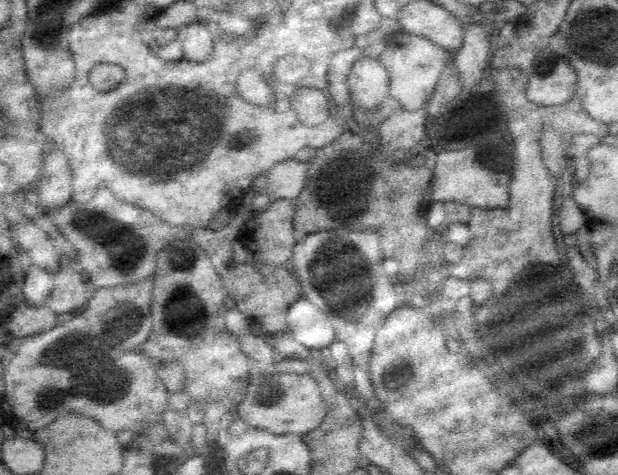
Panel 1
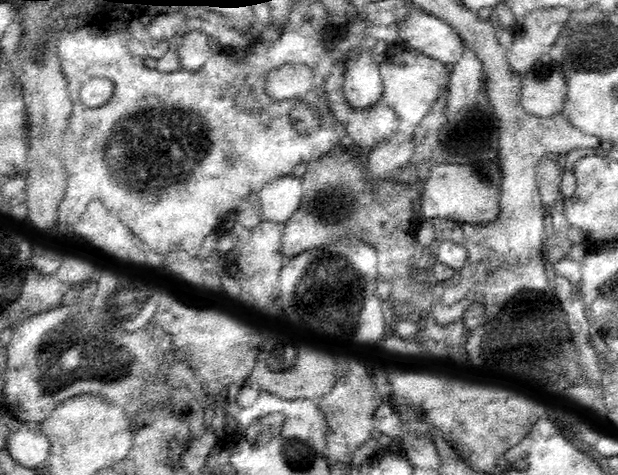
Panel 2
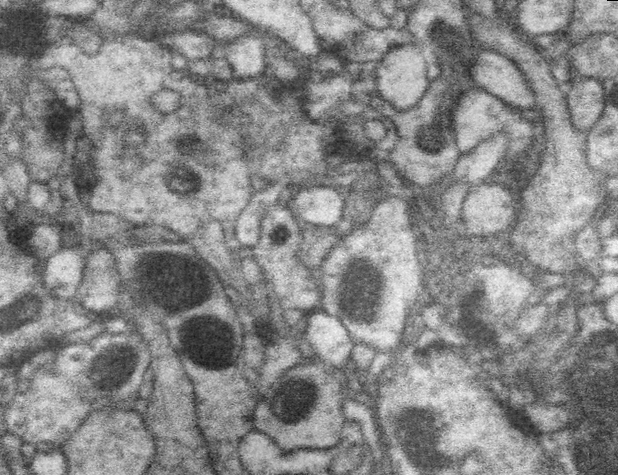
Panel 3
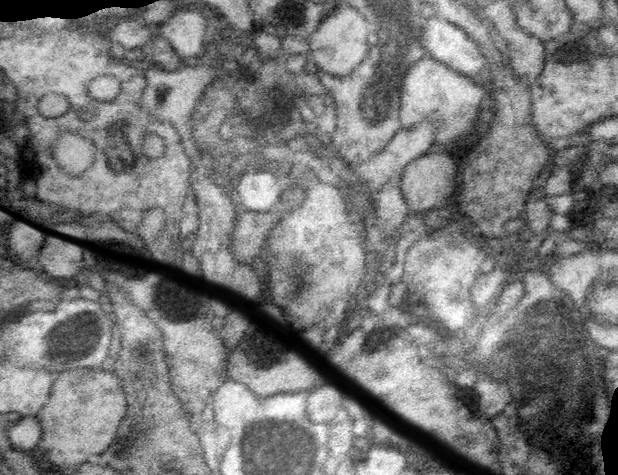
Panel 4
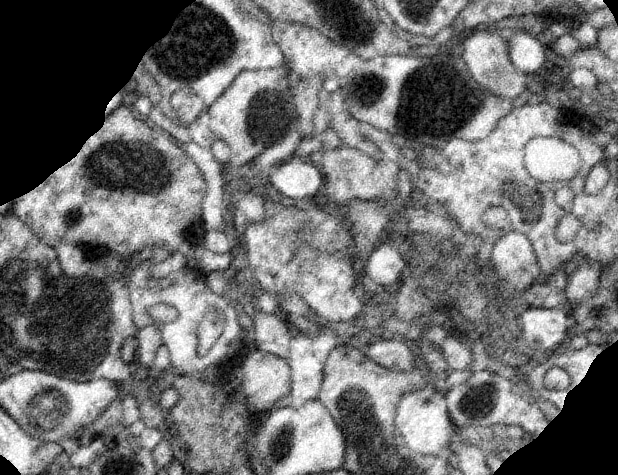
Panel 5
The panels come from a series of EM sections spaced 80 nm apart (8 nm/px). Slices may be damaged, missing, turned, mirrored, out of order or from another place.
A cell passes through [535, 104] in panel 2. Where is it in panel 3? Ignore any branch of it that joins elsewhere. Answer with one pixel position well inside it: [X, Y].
[585, 102]

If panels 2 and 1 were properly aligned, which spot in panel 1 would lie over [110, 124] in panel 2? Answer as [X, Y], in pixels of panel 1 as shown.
[116, 109]

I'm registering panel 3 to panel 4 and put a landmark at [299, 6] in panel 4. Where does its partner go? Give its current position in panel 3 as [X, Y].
[360, 35]

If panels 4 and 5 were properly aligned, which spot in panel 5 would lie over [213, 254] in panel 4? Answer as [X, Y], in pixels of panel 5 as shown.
[378, 191]

